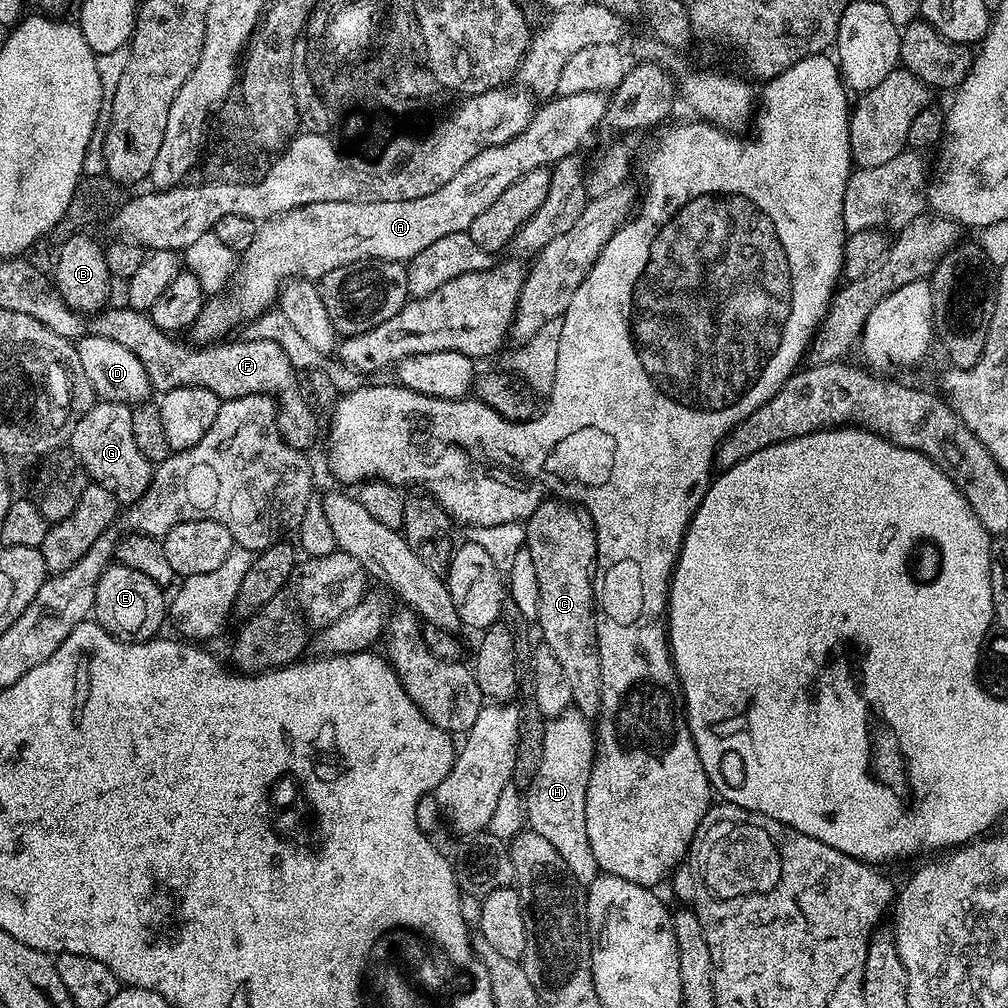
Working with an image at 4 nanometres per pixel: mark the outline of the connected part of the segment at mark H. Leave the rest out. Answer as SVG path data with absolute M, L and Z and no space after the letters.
M573 708L551 717L541 731L539 764L524 796L529 829L550 842L582 886L592 884L598 865L586 835L585 796L596 749L591 724Z

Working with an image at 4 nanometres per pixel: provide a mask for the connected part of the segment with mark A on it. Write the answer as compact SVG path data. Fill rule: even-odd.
M587 92L586 94L557 95L541 103L526 126L526 130L522 130L522 134L510 138L508 142L502 142L500 146L490 146L482 150L482 154L470 158L470 162L466 162L466 166L462 166L462 170L458 170L458 174L454 174L454 178L450 178L446 186L434 190L434 194L425 194L422 198L410 198L404 202L366 202L365 200L314 202L310 205L310 212L312 212L313 222L316 223L316 252L312 249L312 228L304 217L306 214L304 208L286 210L282 214L263 221L252 232L252 240L239 253L238 263L235 265L226 291L223 295L213 295L190 325L193 336L191 339L200 346L219 341L234 324L254 319L259 312L266 311L271 304L273 307L274 301L280 295L281 283L289 278L296 278L303 274L307 279L316 282L328 271L337 271L342 265L355 260L407 262L418 254L422 254L426 246L438 242L438 238L446 238L446 234L451 232L467 232L474 218L478 218L482 210L490 210L490 206L494 206L494 202L498 202L498 198L502 198L502 194L506 194L506 190L510 190L510 186L514 186L514 182L518 182L522 174L530 174L530 170L535 168L548 168L562 158L577 155L581 151L580 143L596 127L604 124L608 102L609 97L603 92Z

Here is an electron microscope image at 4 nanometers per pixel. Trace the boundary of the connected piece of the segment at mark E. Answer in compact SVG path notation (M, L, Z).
M115 562L108 565L108 568L103 574L98 578L96 583L96 606L94 609L94 620L95 623L102 625L112 636L117 638L123 638L128 642L147 642L157 635L156 632L159 630L163 624L166 624L166 592L164 596L165 589L161 585L154 582L154 578L146 578L146 574L138 574L138 570L130 570L130 566L122 566Z

